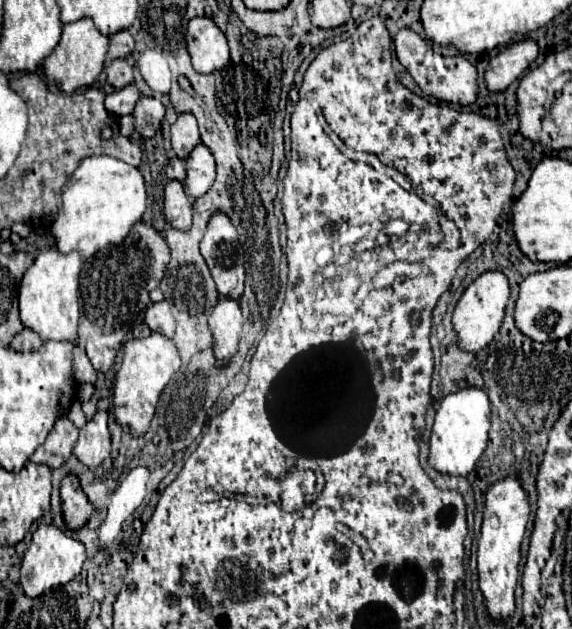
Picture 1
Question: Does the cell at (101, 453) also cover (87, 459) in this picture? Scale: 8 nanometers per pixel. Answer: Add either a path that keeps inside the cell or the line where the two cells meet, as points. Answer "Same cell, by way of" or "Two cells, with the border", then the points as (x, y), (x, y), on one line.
Same cell, by way of (92, 448)

